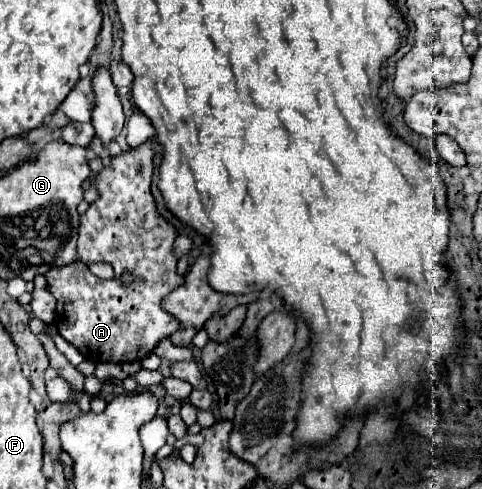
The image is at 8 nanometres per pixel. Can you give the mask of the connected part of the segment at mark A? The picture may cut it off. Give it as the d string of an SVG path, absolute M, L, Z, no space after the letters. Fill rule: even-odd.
M155 138L143 142L137 148L131 148L127 152L121 152L119 156L113 156L109 162L105 162L103 170L95 176L95 188L99 192L99 198L89 206L89 210L81 216L79 224L79 242L77 242L77 254L79 260L65 264L61 268L51 268L47 278L47 290L55 296L57 308L55 308L55 326L59 334L73 344L87 360L91 362L113 362L113 364L125 364L125 362L141 362L147 358L153 348L173 336L181 330L181 322L163 310L161 300L165 294L173 292L181 284L185 284L185 276L177 274L177 256L173 252L173 244L177 238L177 230L173 224L169 224L155 206L155 198L151 194L151 176L153 176L153 156L155 156ZM91 262L107 262L113 266L115 276L111 280L101 280L95 274L91 274L89 264ZM129 270L133 274L133 284L129 288L121 286L121 272Z

